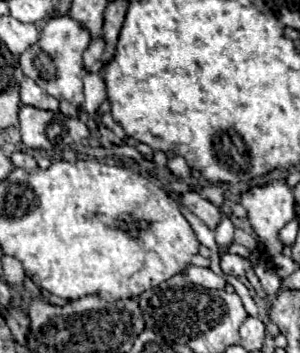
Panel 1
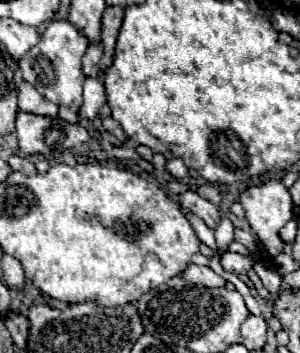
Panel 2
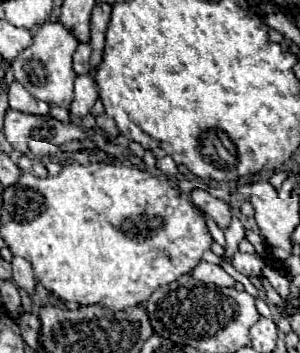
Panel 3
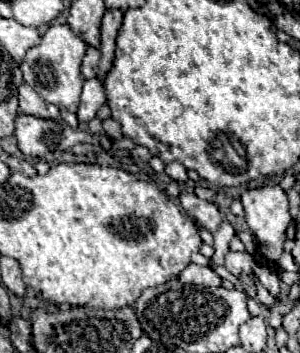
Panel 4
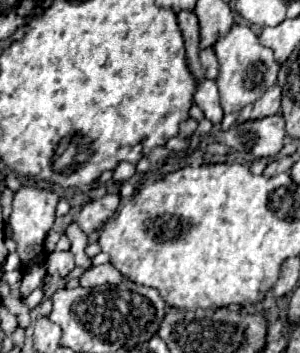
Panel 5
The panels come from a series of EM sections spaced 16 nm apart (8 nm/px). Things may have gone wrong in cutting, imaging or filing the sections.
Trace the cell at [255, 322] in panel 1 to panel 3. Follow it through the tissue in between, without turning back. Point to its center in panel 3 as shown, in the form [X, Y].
[264, 336]

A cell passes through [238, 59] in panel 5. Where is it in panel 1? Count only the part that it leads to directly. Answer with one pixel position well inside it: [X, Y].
[56, 63]

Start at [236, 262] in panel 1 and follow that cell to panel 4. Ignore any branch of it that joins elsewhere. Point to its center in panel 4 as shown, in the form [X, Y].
[240, 264]

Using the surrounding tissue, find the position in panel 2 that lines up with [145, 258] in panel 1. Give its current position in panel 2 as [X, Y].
[144, 260]

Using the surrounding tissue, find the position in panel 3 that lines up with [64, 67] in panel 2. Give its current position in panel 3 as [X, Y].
[55, 66]

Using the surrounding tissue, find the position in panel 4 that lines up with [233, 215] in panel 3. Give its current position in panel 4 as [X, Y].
[223, 216]

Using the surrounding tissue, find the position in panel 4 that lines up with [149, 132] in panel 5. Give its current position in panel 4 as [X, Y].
[150, 132]

